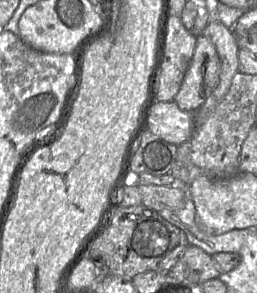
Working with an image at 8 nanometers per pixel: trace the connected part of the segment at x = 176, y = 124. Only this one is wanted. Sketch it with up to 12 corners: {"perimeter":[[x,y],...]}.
{"perimeter":[[156,100],[147,130],[181,145],[194,130],[194,112]]}

